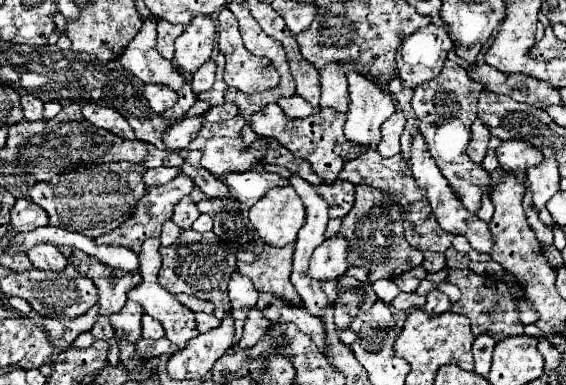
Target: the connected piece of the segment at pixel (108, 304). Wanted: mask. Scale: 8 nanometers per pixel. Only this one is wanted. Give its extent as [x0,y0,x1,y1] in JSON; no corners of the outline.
[69,251,141,317]

